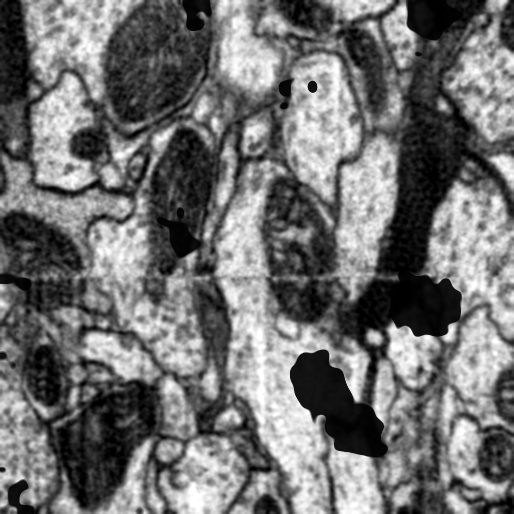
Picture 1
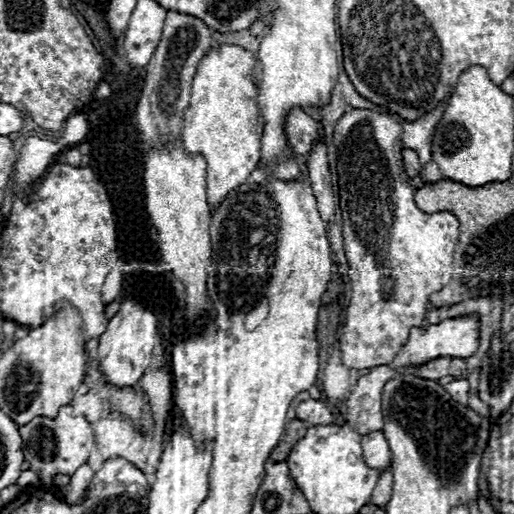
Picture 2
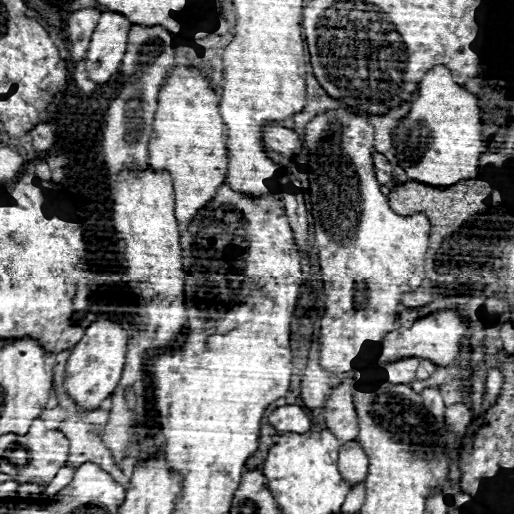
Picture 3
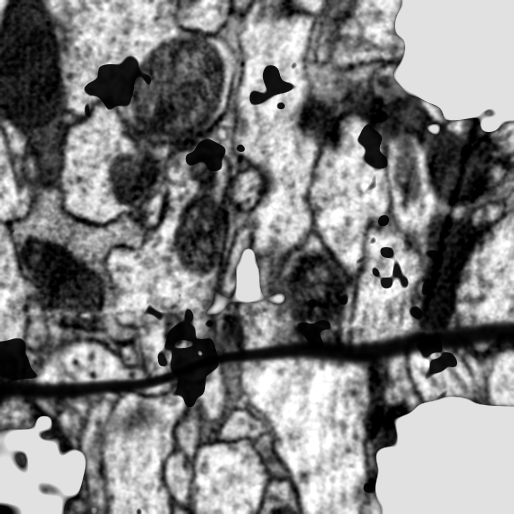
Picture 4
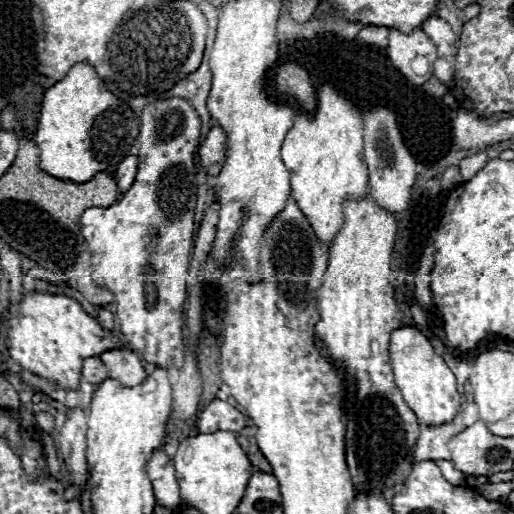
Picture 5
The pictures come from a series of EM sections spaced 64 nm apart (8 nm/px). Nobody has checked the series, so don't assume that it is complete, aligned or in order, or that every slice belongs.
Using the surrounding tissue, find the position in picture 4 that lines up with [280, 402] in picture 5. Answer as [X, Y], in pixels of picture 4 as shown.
[299, 406]

